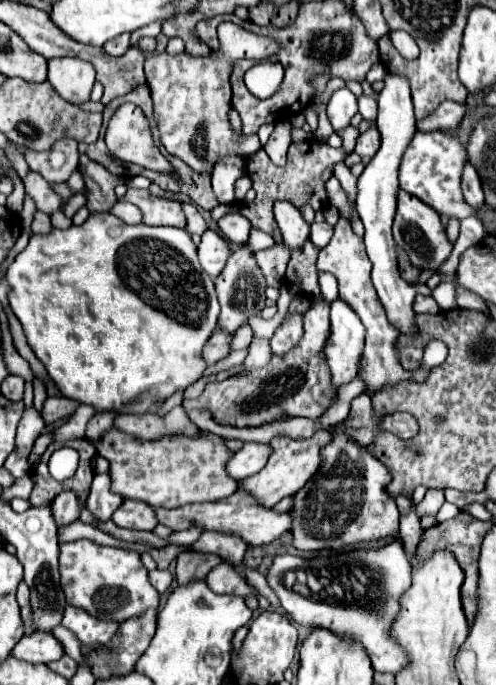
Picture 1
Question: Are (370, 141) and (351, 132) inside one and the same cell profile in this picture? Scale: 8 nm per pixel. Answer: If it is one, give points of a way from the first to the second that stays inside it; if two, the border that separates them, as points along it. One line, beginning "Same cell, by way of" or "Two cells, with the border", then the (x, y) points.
Two cells, with the border (354, 152), (356, 141), (358, 140), (358, 137), (361, 134)

